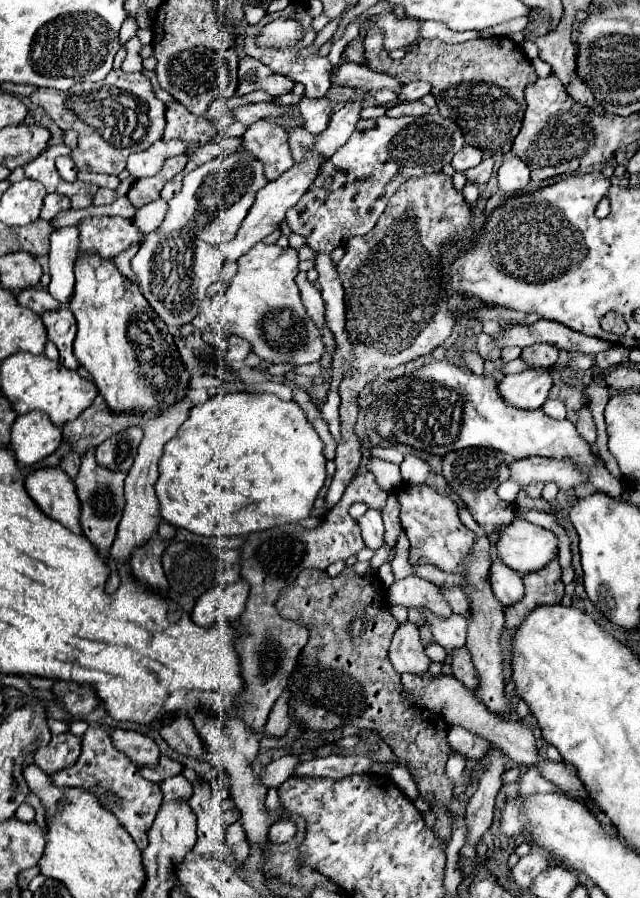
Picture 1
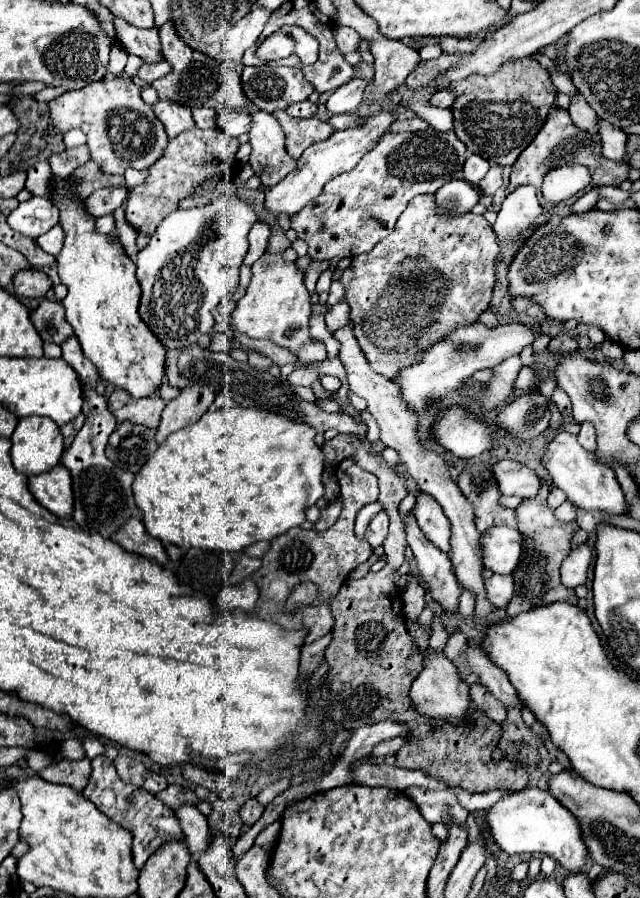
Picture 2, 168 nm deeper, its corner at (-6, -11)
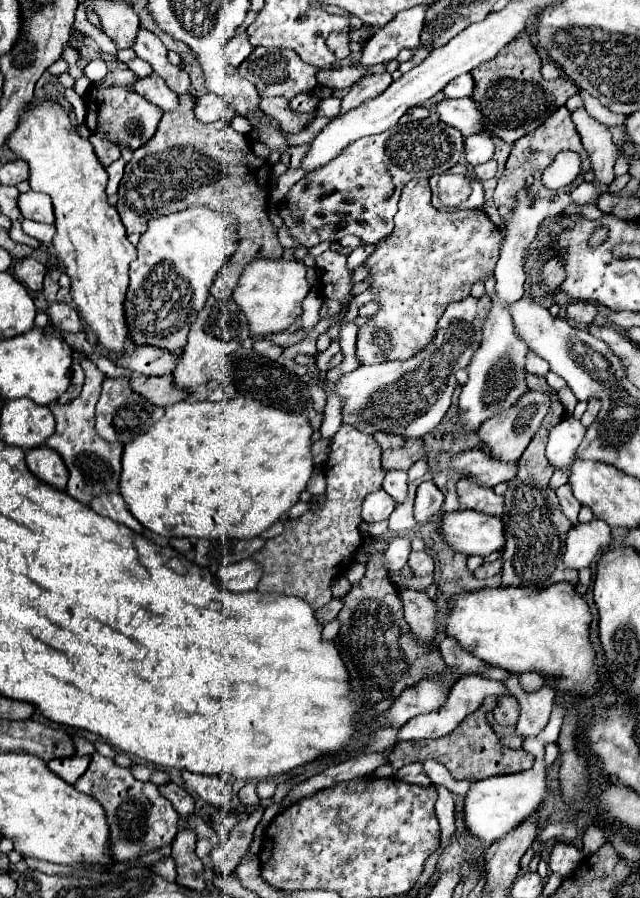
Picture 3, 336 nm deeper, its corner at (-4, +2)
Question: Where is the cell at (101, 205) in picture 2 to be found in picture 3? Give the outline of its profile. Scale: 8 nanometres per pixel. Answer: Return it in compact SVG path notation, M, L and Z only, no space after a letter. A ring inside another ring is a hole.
M122 158L116 160L114 164L110 164L110 168L108 168L108 196L116 194L118 184L122 180L122 174L124 174L124 166L126 166L126 162Z

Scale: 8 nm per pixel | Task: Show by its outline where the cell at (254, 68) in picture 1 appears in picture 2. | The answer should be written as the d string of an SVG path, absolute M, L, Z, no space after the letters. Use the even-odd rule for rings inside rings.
M280 65L244 67L242 89L246 97L266 113L286 109L298 101L306 101L314 91L312 83L306 81L300 69Z

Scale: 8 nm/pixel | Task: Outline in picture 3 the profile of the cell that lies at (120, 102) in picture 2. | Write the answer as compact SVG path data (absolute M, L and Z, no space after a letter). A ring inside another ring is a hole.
M98 84L92 86L92 90L86 96L88 102L88 114L86 114L86 126L92 134L98 134L118 146L124 146L126 150L138 150L142 144L146 144L162 118L162 110L154 104L150 104L146 98L142 98L138 92L130 90L128 86L106 86Z

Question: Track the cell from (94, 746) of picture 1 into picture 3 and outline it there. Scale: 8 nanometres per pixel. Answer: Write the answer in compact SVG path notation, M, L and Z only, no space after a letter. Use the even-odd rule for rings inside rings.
M98 752L92 754L88 770L74 782L74 788L90 794L104 806L112 832L112 856L116 860L134 860L148 852L164 848L172 844L174 836L178 834L180 818L172 802L168 802L158 792L158 786L154 786L152 782L136 780L128 768L118 766L112 758L100 756Z

